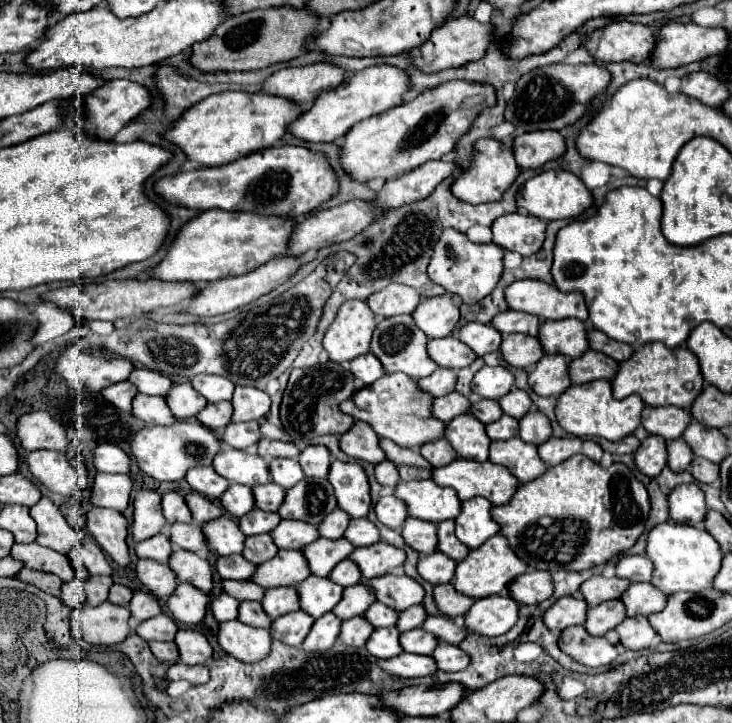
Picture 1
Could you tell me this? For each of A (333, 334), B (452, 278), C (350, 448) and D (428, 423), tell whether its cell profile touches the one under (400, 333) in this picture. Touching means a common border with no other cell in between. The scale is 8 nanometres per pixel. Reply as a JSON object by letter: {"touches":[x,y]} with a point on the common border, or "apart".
{"A":{"touches":[371,335]},"B":"apart","C":"apart","D":{"touches":[402,373]}}

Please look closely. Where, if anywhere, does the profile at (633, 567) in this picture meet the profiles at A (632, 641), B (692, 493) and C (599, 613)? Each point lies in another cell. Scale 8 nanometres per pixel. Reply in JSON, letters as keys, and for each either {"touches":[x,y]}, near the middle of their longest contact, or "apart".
{"A":"apart","B":"apart","C":"apart"}

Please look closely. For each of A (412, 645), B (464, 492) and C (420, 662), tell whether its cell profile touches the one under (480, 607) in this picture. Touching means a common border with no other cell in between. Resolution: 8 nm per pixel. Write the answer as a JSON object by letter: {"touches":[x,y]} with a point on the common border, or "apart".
{"A":"apart","B":"apart","C":"apart"}

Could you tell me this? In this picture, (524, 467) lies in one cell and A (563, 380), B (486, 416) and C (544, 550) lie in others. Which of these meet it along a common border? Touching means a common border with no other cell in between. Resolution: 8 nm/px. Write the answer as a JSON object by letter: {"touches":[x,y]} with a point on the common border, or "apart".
{"A":"apart","B":"apart","C":{"touches":[535,477]}}

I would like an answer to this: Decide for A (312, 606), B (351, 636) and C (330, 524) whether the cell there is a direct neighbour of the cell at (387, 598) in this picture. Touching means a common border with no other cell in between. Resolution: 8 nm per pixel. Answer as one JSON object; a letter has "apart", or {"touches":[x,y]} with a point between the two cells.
{"A":"apart","B":"apart","C":"apart"}

